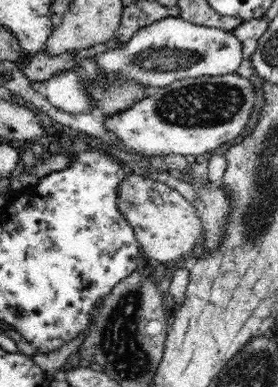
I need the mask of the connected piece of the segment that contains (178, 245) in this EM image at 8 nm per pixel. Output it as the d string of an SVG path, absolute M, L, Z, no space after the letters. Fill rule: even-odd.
M129 172L118 184L118 207L130 222L147 262L177 262L198 243L202 222L196 208L177 190L144 175Z

